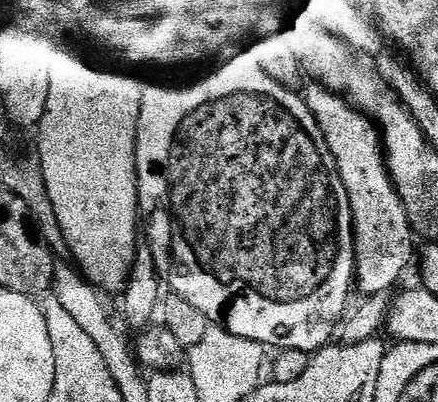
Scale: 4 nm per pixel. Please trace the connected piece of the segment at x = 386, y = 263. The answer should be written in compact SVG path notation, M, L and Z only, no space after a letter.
M309 84L306 100L342 175L352 208L351 228L356 229L356 265L354 281L364 295L387 294L400 281L412 261L414 230L404 209L404 201L388 173L384 142L372 118L361 113L347 97L319 84Z

